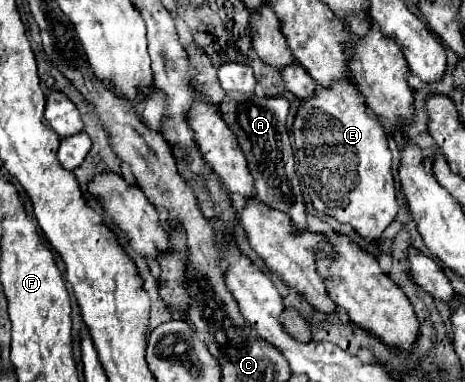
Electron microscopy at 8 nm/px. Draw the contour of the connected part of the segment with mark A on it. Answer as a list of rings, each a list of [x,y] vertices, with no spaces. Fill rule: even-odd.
[[[233,91],[221,99],[217,111],[221,113],[227,127],[237,135],[237,141],[255,177],[255,191],[261,203],[265,203],[271,209],[287,213],[297,229],[307,229],[301,179],[295,173],[293,147],[287,129],[289,101],[281,95],[257,95],[257,93]]]

